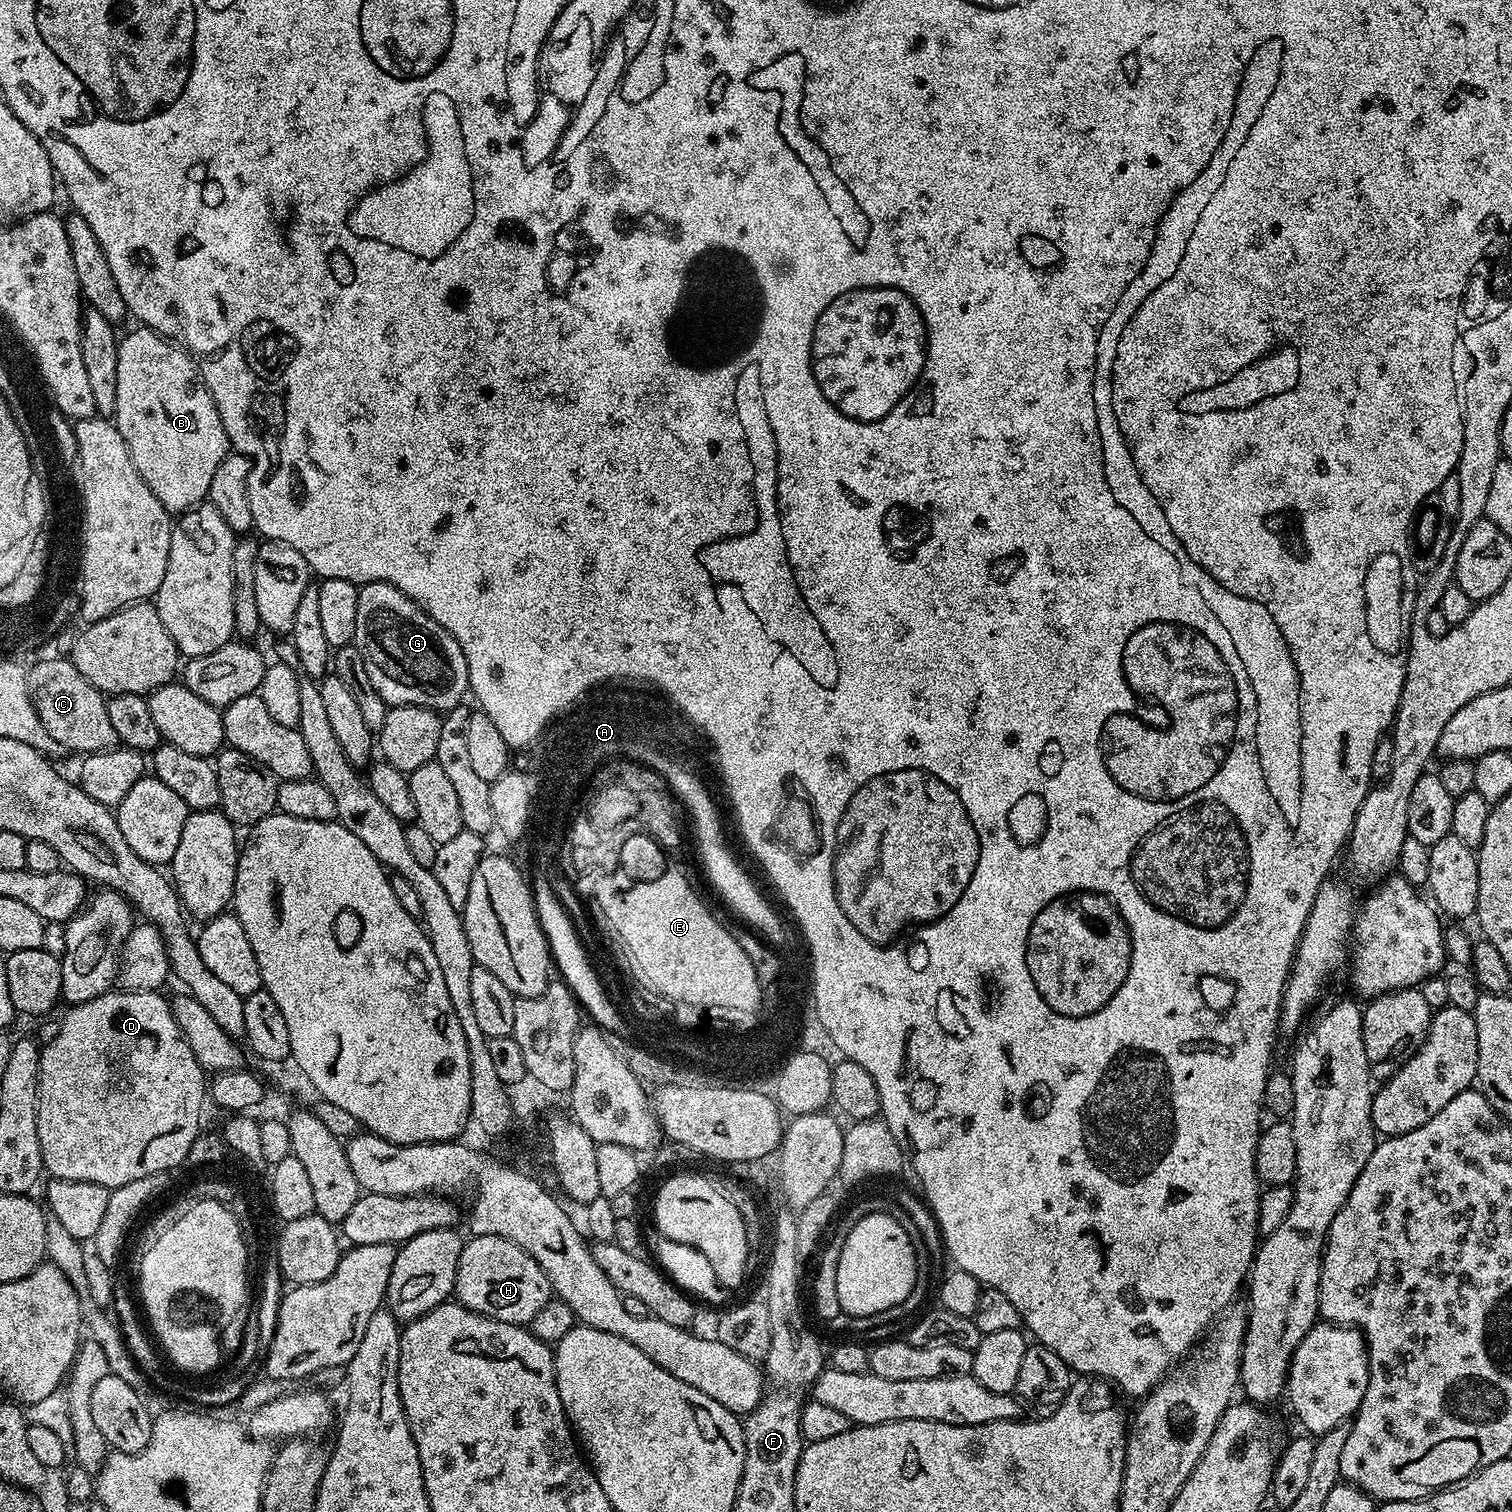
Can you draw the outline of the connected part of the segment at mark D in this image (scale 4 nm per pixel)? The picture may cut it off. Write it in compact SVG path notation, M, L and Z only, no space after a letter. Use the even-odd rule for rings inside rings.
M109 990L98 998L90 998L81 1004L73 1004L67 1010L60 1029L52 1036L52 1041L40 1049L40 1077L38 1078L38 1146L42 1146L43 1171L53 1180L73 1180L74 1182L94 1182L109 1190L126 1185L128 1182L146 1178L159 1172L171 1173L172 1168L182 1165L188 1159L190 1142L200 1135L200 1111L206 1104L206 1070L194 1058L190 1042L182 1034L172 1013L171 1003L160 997L159 991L126 992Z

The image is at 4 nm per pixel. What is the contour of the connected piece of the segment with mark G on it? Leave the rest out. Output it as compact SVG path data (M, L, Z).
M379 580L359 585L358 594L358 626L354 641L357 650L362 654L362 662L366 662L366 675L378 690L378 694L393 708L402 706L418 706L429 708L431 712L446 713L451 708L461 707L460 700L469 691L468 667L466 654L462 654L462 646L452 635L430 614L426 614L402 590L394 585Z

